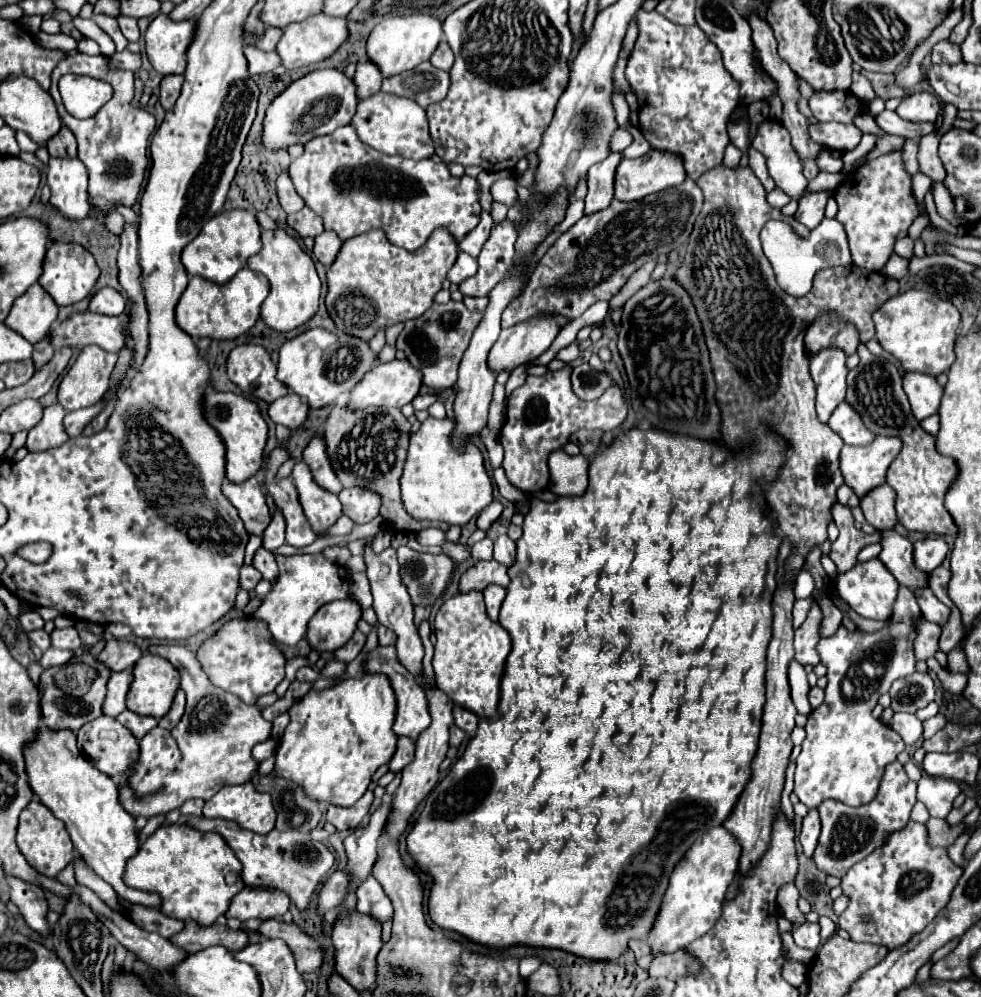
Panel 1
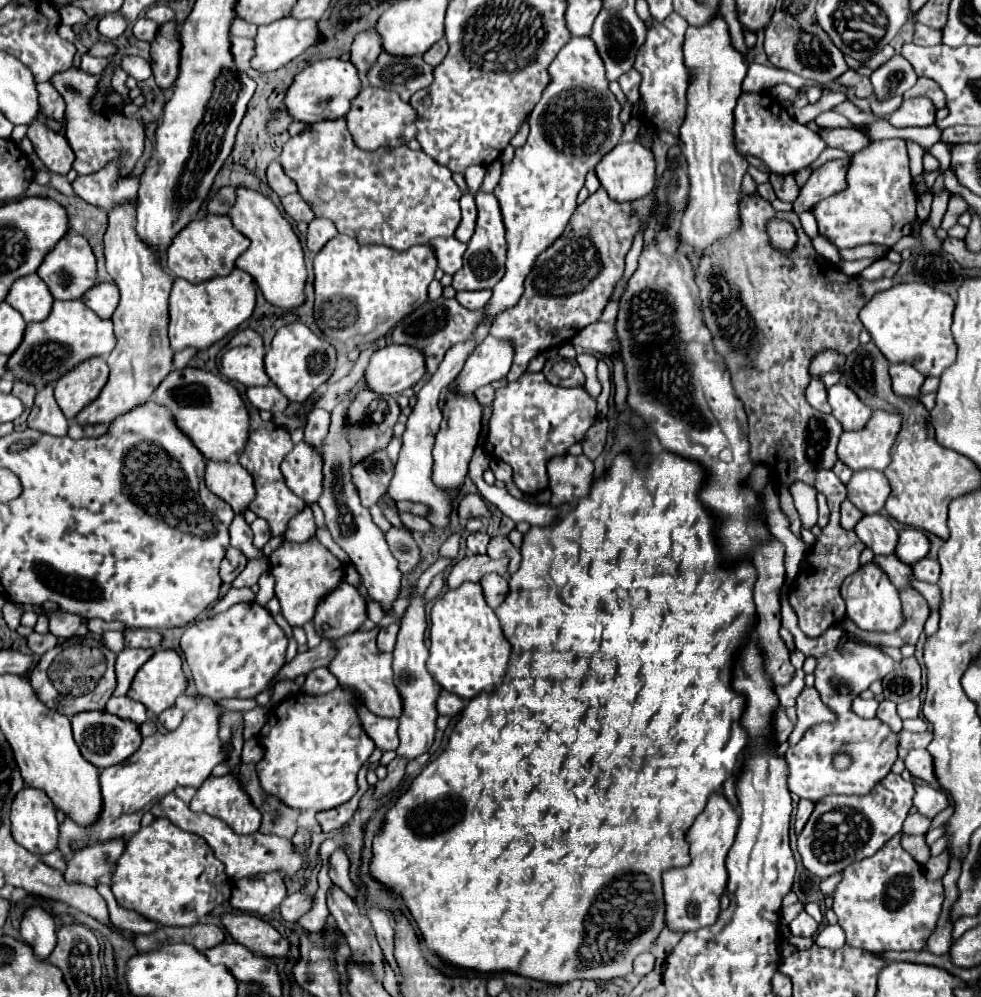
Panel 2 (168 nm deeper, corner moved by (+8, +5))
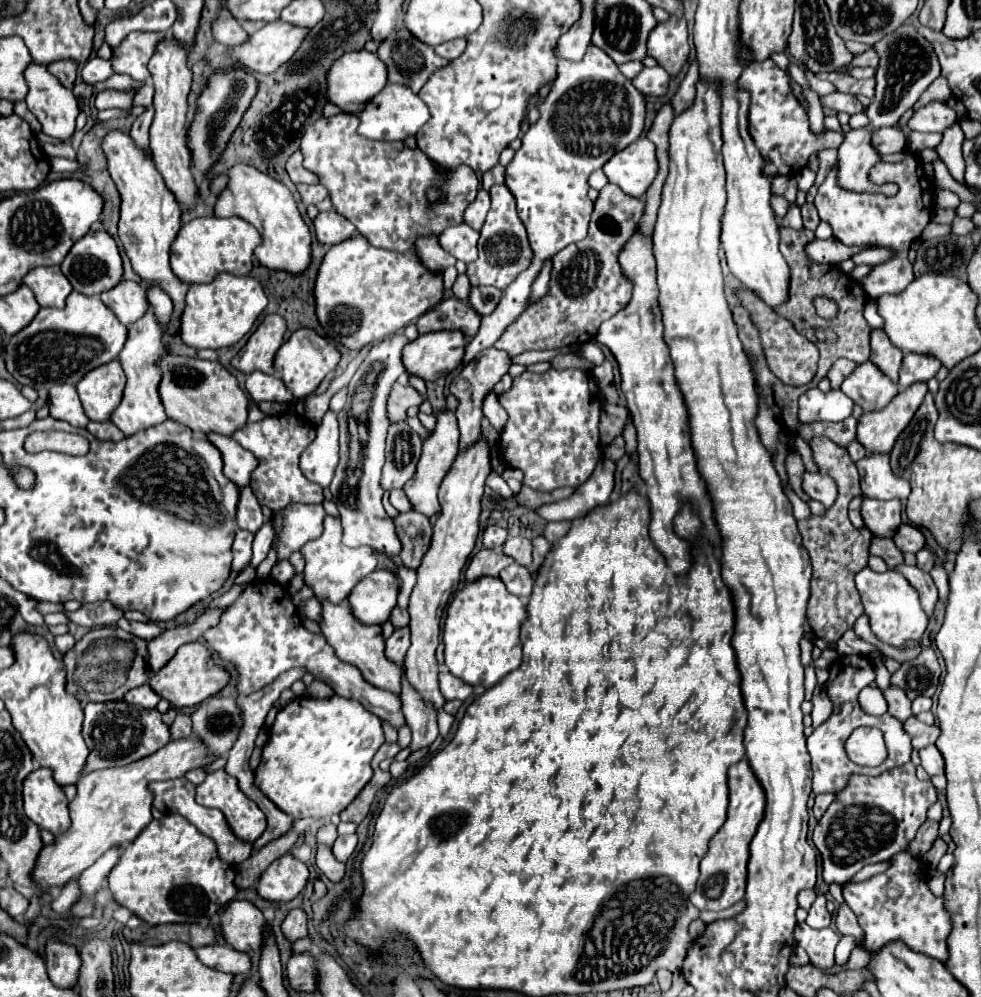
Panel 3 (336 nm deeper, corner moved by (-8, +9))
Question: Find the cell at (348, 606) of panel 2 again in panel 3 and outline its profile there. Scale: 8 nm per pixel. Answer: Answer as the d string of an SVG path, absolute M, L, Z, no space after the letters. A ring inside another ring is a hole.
M376 570L360 580L348 596L352 616L364 624L384 624L396 606L398 580L392 572Z

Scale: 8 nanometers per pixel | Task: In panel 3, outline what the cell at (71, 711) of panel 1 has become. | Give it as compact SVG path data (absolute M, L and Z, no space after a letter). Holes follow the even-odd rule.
M102 628L98 632L90 632L74 648L66 652L64 666L68 690L80 702L122 700L128 690L146 682L146 642L134 638L132 634L120 632L118 628ZM132 642L140 642L138 658Z

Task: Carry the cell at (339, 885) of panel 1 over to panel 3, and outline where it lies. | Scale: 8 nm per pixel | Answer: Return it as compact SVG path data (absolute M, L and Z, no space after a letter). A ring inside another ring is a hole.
M294 908L294 910L290 910L290 914L286 916L286 920L282 922L282 932L286 934L286 938L288 938L290 942L294 942L294 940L298 940L298 938L302 938L302 936L308 934L306 924L308 924L306 912L304 912L302 908Z

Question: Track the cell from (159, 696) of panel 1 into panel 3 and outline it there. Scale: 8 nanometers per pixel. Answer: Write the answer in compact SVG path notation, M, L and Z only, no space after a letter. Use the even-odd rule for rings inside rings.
M190 642L180 646L174 658L154 674L150 686L160 698L166 698L174 708L190 708L220 692L228 684L228 678L230 674L212 660L212 654L204 644Z

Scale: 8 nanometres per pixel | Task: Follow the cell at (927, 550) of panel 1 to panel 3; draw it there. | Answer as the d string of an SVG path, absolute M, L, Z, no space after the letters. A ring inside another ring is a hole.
M902 524L900 530L896 530L894 542L896 542L896 546L900 546L900 550L912 552L912 554L916 554L918 550L922 550L926 546L924 534L914 524Z

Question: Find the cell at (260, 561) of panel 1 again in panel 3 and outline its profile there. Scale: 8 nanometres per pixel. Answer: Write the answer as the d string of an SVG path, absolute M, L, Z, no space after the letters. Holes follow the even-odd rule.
M246 486L246 488L240 490L240 502L238 502L238 528L256 534L256 532L260 530L262 524L264 524L262 508L260 508L260 504L256 502L256 496L252 494L252 490Z

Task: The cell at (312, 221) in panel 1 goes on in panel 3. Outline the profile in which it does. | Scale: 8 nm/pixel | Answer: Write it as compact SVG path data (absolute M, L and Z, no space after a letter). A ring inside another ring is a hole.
M298 184L296 188L298 188L298 192L300 192L300 196L302 196L302 202L304 202L306 206L310 206L310 204L320 204L320 202L328 196L326 188L320 186L320 184L312 184L312 186L308 186L308 184Z

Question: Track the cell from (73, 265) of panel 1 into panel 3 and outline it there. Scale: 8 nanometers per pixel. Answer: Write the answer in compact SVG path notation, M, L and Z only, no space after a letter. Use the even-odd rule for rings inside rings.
M92 226L86 236L82 236L68 252L64 262L60 264L64 276L70 280L72 288L80 294L86 296L96 296L102 294L104 290L110 290L122 280L122 258L118 252L118 246L114 238L102 230L100 226Z

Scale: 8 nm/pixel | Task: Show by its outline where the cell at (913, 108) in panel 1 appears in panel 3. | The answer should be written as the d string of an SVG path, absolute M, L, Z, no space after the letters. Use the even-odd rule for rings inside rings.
M930 102L914 112L908 120L908 128L916 132L944 132L956 122L956 112L944 102Z

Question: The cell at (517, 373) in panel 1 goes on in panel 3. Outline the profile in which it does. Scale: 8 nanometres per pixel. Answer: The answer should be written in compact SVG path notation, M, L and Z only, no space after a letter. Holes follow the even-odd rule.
M606 184L594 202L590 228L584 240L566 246L552 258L548 294L534 302L504 334L496 348L518 356L528 350L554 350L570 344L590 342L598 326L622 310L632 298L632 282L620 270L620 250L634 236L644 216L644 200L624 194L616 184Z

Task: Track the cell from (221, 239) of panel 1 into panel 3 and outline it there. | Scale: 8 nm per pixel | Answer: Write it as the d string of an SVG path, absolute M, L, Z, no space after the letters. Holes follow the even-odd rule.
M236 216L194 218L188 224L184 224L182 230L178 232L174 246L170 248L170 256L172 256L170 266L174 274L180 276L182 282L190 282L190 284L208 284L222 272L234 276L246 276L252 270L252 262L254 262L252 252L260 244L262 244L262 236L254 230L252 224L244 222L242 218Z

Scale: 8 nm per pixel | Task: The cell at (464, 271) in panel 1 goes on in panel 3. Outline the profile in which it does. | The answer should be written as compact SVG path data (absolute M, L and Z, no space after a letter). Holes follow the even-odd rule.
M468 224L452 226L444 230L444 234L440 236L440 246L456 260L462 260L466 264L478 258L476 242L478 242L478 232L472 230Z

